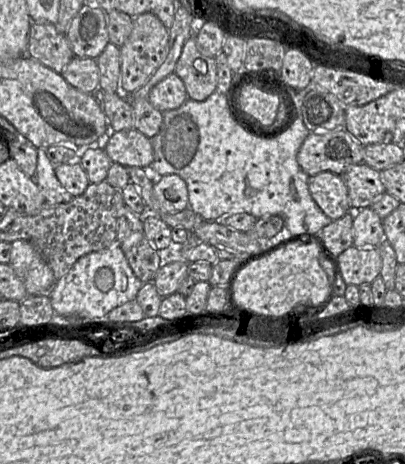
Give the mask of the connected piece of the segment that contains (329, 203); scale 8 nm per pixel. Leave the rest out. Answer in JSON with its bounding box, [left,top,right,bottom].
[308,172,351,220]

